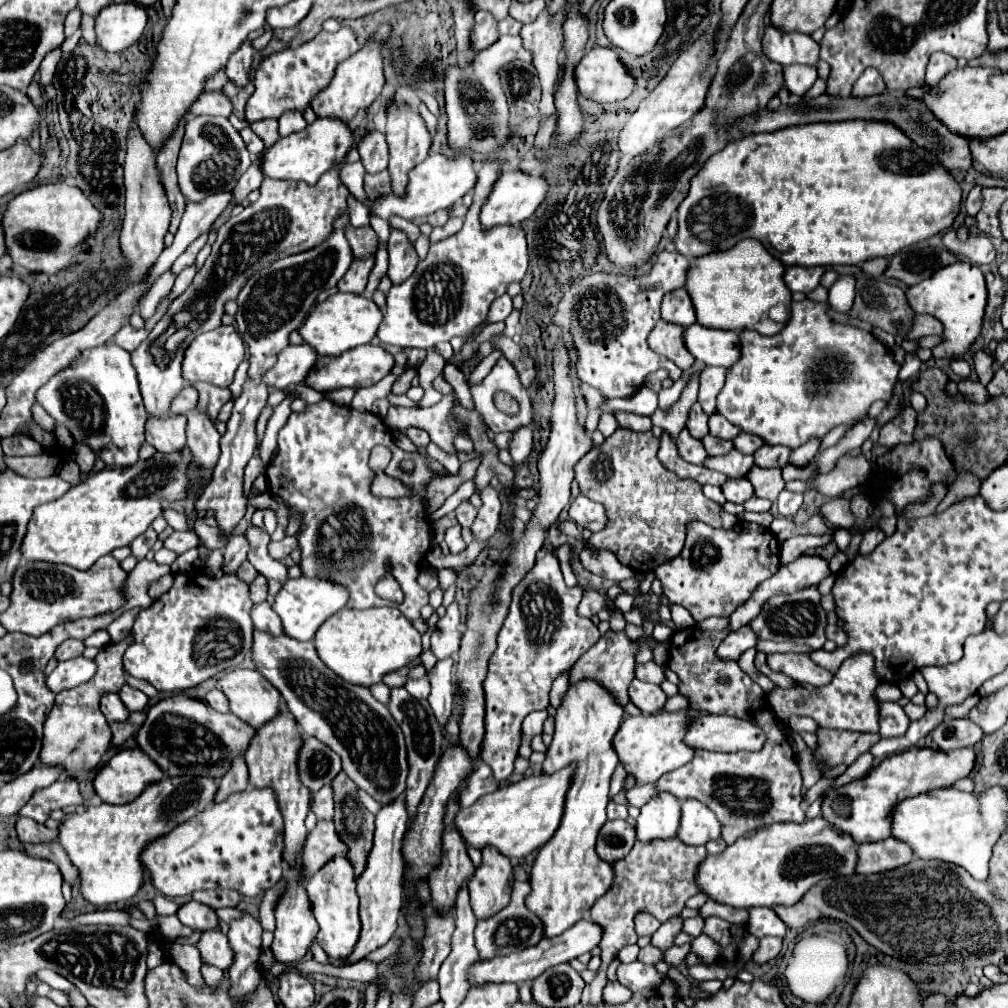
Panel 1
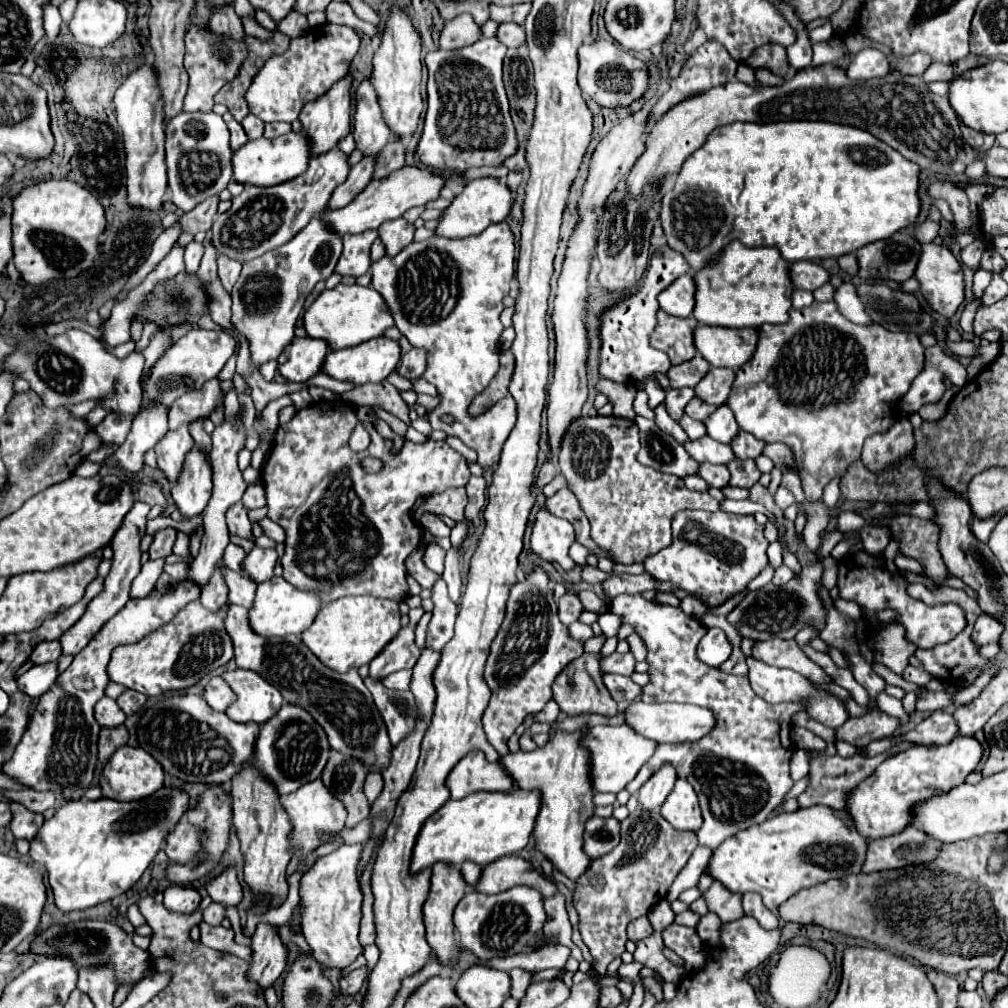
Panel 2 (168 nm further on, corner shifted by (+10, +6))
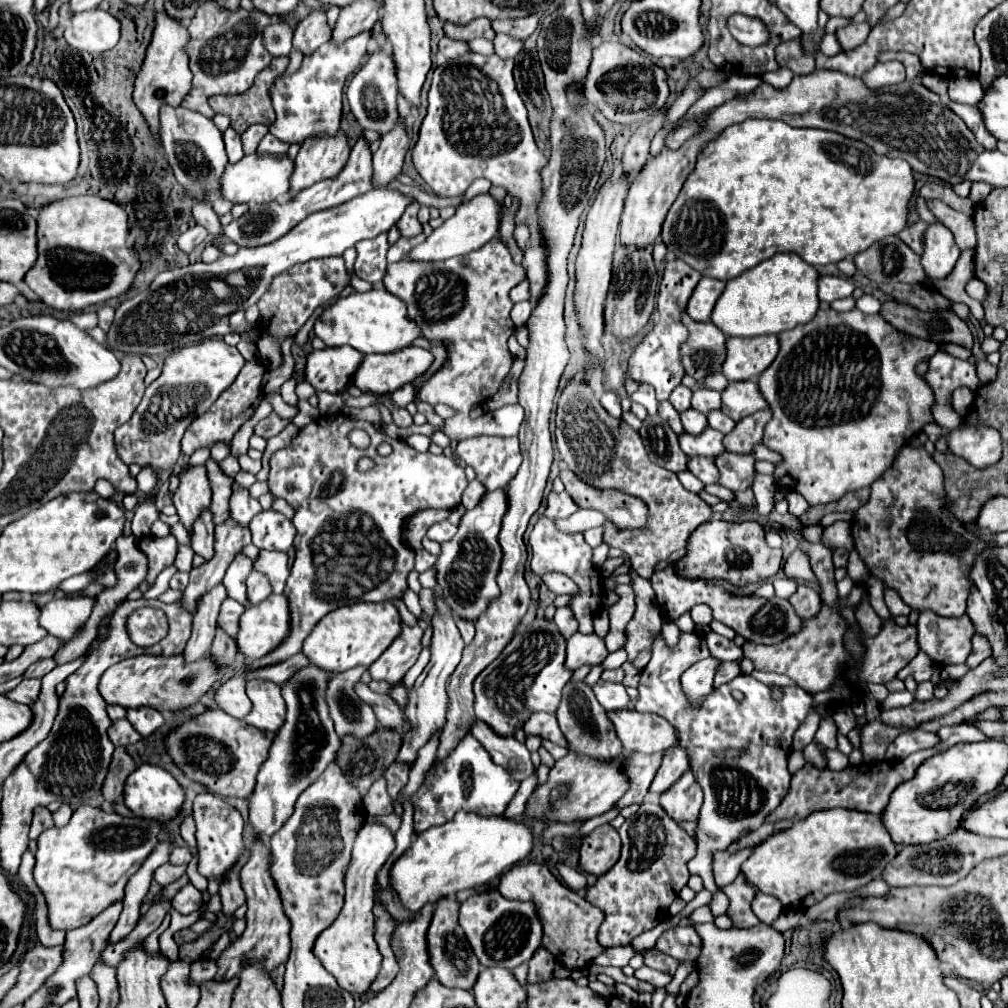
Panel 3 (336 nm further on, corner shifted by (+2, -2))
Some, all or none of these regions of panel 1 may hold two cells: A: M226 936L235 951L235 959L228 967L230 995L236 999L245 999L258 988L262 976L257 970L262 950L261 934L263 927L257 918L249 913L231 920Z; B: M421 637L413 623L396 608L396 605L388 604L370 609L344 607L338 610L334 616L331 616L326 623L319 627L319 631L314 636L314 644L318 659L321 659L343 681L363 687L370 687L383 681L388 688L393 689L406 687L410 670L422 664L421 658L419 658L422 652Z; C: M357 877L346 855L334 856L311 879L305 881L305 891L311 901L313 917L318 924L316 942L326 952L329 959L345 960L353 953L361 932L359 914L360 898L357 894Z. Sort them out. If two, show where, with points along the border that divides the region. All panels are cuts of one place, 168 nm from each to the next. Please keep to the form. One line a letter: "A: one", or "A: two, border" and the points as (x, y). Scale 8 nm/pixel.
A: one
B: two, border (418, 657), (415, 657), (398, 671), (394, 670), (387, 673), (382, 680)
C: one

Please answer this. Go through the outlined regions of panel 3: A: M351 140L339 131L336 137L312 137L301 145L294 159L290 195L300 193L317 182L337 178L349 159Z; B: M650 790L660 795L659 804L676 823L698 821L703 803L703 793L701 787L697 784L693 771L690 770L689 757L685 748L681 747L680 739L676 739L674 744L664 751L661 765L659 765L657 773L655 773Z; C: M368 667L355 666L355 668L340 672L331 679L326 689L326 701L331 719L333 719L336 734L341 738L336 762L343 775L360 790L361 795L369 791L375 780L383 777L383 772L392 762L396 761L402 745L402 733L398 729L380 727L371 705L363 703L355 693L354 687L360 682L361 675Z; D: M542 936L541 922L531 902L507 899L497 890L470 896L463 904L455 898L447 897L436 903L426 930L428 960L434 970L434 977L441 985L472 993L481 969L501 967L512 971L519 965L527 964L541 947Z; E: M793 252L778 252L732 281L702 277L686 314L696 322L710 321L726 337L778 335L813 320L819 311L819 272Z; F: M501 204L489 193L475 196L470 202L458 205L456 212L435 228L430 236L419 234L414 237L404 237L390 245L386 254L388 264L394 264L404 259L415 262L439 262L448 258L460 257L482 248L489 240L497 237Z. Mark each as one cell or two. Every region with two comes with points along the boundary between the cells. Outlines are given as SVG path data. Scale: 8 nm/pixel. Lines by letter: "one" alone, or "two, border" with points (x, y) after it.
A: one
B: two, border (689, 770), (687, 769), (660, 795)
C: two, border (379, 727), (362, 737), (357, 737), (350, 733), (340, 737)
D: two, border (460, 904), (457, 922), (471, 946), (472, 952), (483, 967)
E: two, border (726, 283), (713, 306), (709, 316), (710, 320)
F: two, border (426, 236), (422, 242), (415, 245), (405, 255), (406, 258)

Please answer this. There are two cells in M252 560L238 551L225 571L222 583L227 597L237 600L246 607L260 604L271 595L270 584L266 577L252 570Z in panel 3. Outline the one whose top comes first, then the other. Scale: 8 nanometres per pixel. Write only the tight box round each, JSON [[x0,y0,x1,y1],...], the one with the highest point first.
[[222,551,252,605],[246,570,272,607]]

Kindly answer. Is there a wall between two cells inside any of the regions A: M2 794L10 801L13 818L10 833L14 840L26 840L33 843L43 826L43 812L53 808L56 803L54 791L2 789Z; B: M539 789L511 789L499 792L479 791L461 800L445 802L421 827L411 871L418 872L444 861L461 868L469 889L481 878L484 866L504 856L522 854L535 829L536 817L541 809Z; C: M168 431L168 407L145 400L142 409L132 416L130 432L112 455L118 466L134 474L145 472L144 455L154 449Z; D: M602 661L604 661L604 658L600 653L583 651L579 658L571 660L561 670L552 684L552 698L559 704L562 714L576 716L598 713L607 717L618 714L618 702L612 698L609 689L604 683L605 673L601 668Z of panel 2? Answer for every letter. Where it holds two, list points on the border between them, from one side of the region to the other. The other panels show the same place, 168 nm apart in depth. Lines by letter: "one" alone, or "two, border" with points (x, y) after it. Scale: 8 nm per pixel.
A: two, border (10, 802), (16, 801), (32, 811), (41, 813)
B: two, border (460, 867), (467, 859), (475, 861), (481, 867)
C: one
D: one

